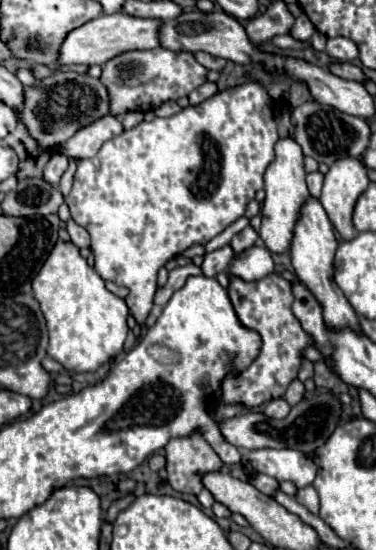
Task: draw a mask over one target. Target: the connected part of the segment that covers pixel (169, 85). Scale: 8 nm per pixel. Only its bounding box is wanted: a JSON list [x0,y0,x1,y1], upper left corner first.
[100,47,208,117]

